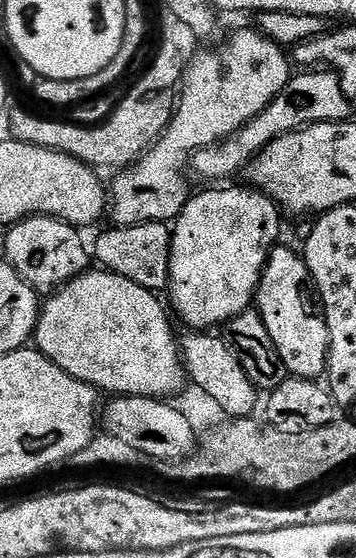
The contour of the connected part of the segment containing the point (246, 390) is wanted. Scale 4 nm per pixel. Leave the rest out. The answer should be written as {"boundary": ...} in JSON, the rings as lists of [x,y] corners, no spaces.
{"boundary":[[[189,332],[186,338],[180,339],[179,345],[183,355],[186,375],[225,413],[230,419],[247,418],[254,413],[253,409],[257,406],[257,397],[259,391],[254,386],[252,380],[247,376],[247,372],[243,368],[243,364],[239,364],[239,356],[233,351],[233,347],[229,345],[224,337],[212,338],[214,335],[209,332]]]}

